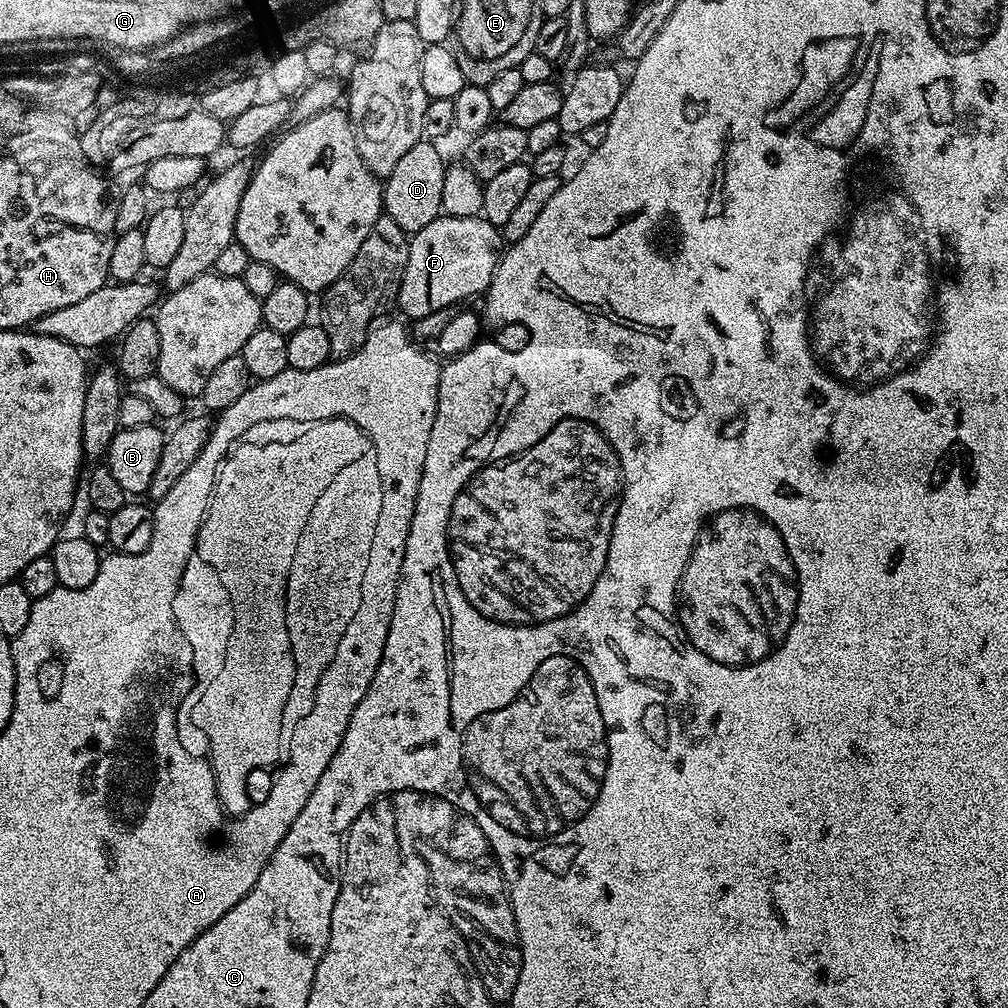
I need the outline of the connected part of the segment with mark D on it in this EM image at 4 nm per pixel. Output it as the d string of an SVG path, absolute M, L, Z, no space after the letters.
M421 138L417 144L410 146L410 150L406 150L398 166L394 166L394 170L390 170L383 181L383 215L392 218L407 234L414 234L430 226L430 222L442 215L442 178L446 160L440 157L436 148L439 147L433 141Z

